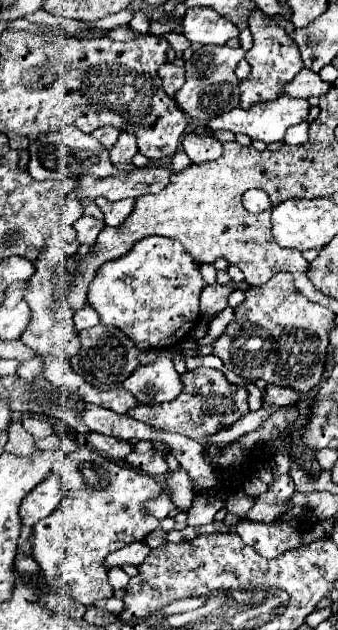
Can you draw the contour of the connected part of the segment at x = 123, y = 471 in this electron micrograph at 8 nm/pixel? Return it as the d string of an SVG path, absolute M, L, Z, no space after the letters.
M88 447L66 455L52 471L62 481L64 499L52 515L34 525L34 559L42 567L46 581L68 587L76 601L90 605L108 599L112 597L112 585L108 583L104 559L108 553L142 541L150 531L158 529L160 521L146 515L142 503L158 497L162 485L154 477L114 463Z

